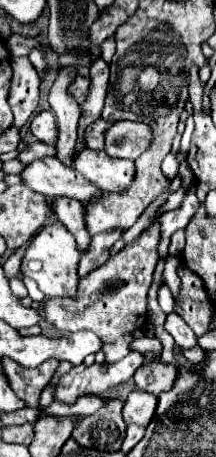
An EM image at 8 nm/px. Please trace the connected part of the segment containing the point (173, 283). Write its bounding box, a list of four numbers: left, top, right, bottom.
[163,256,181,310]

